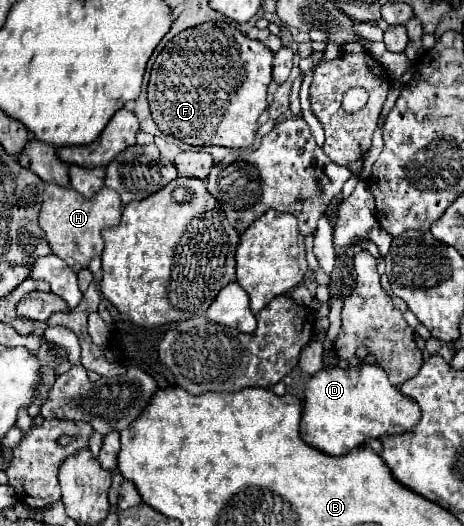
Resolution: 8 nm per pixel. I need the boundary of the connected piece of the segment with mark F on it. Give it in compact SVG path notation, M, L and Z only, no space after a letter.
M204 22L174 36L160 56L156 56L150 72L148 102L160 132L170 134L190 146L252 146L258 130L258 116L266 110L268 82L272 80L272 52L258 40L250 40L230 22Z

